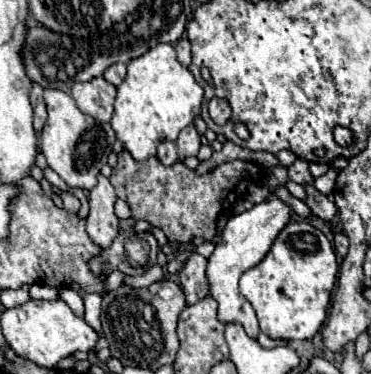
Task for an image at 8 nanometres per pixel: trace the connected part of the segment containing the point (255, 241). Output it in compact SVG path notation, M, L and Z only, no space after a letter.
M271 195L265 203L253 205L253 209L239 213L235 217L231 217L223 229L223 237L221 241L215 245L215 251L211 253L211 257L207 259L207 281L209 281L209 295L217 301L217 319L221 323L237 323L245 329L245 333L253 339L257 339L259 335L259 323L255 317L255 311L251 307L251 303L239 293L239 277L243 275L243 271L255 267L267 253L269 247L273 245L273 239L277 237L277 233L289 223L291 217L291 209L275 195Z

